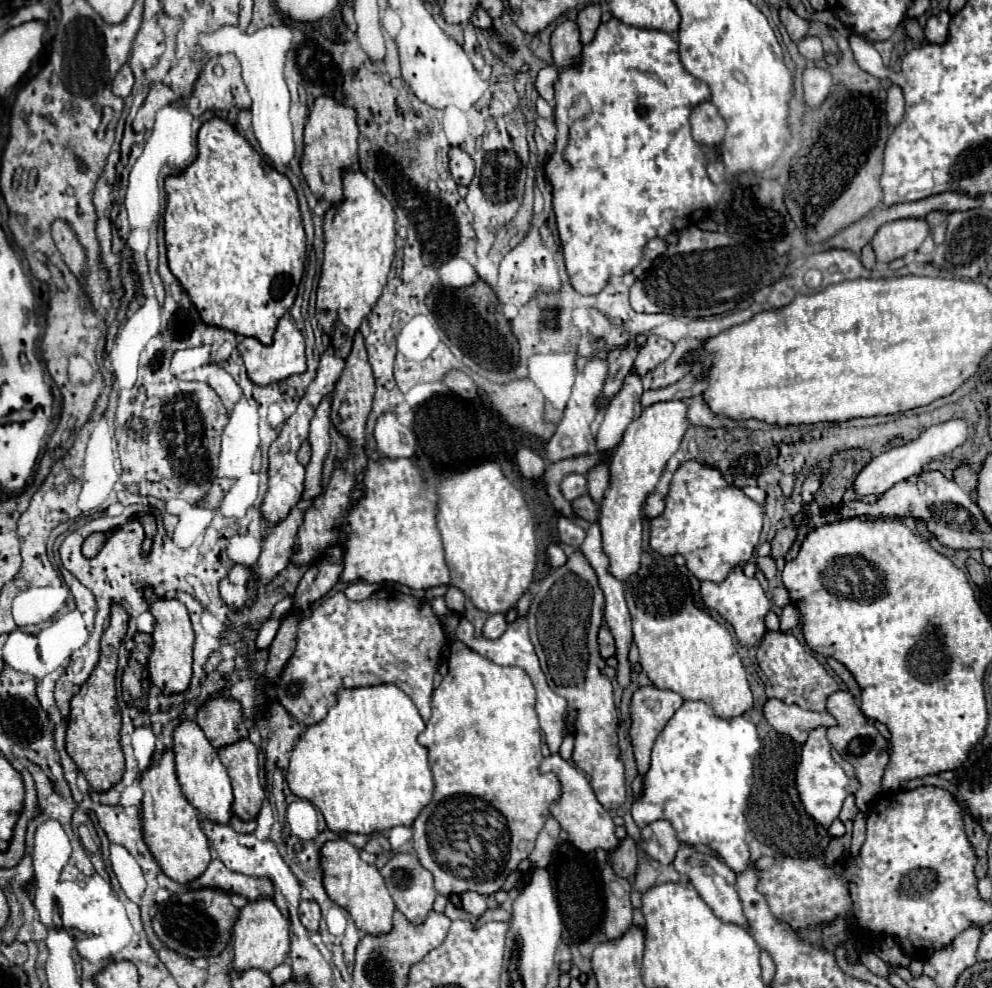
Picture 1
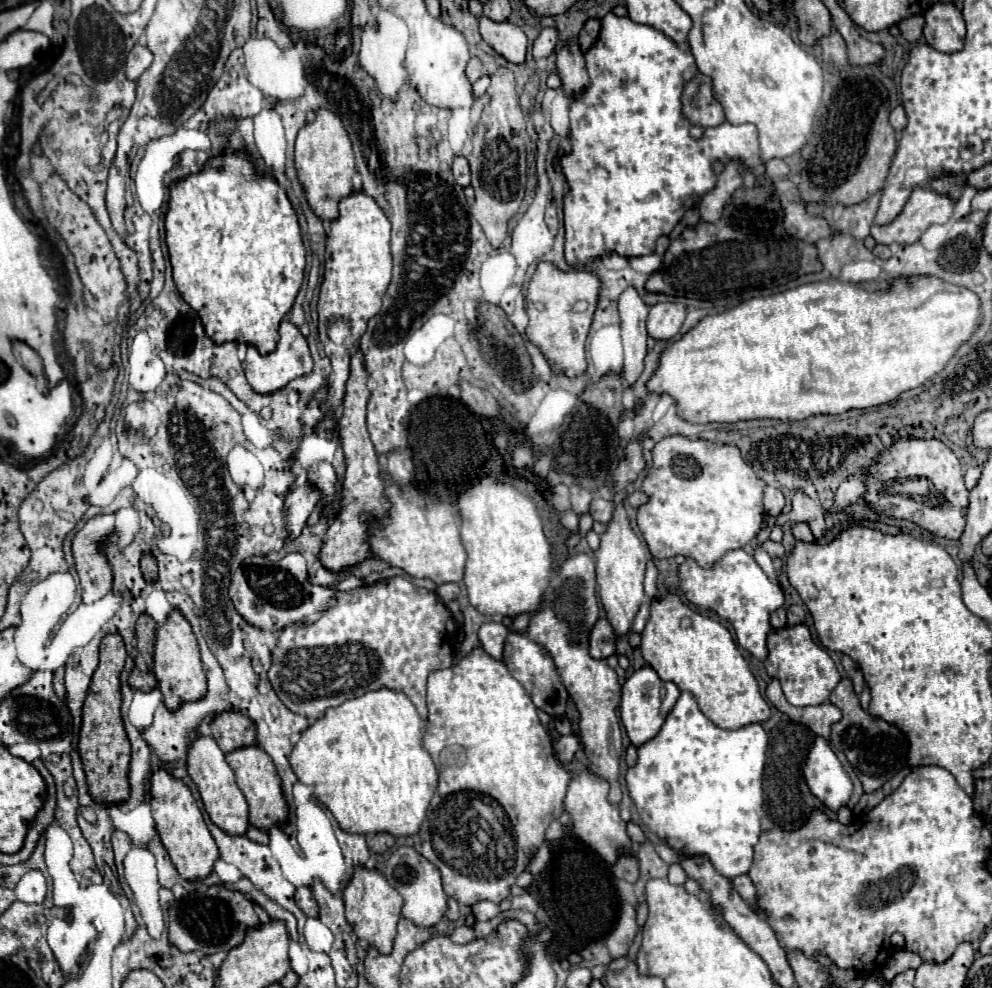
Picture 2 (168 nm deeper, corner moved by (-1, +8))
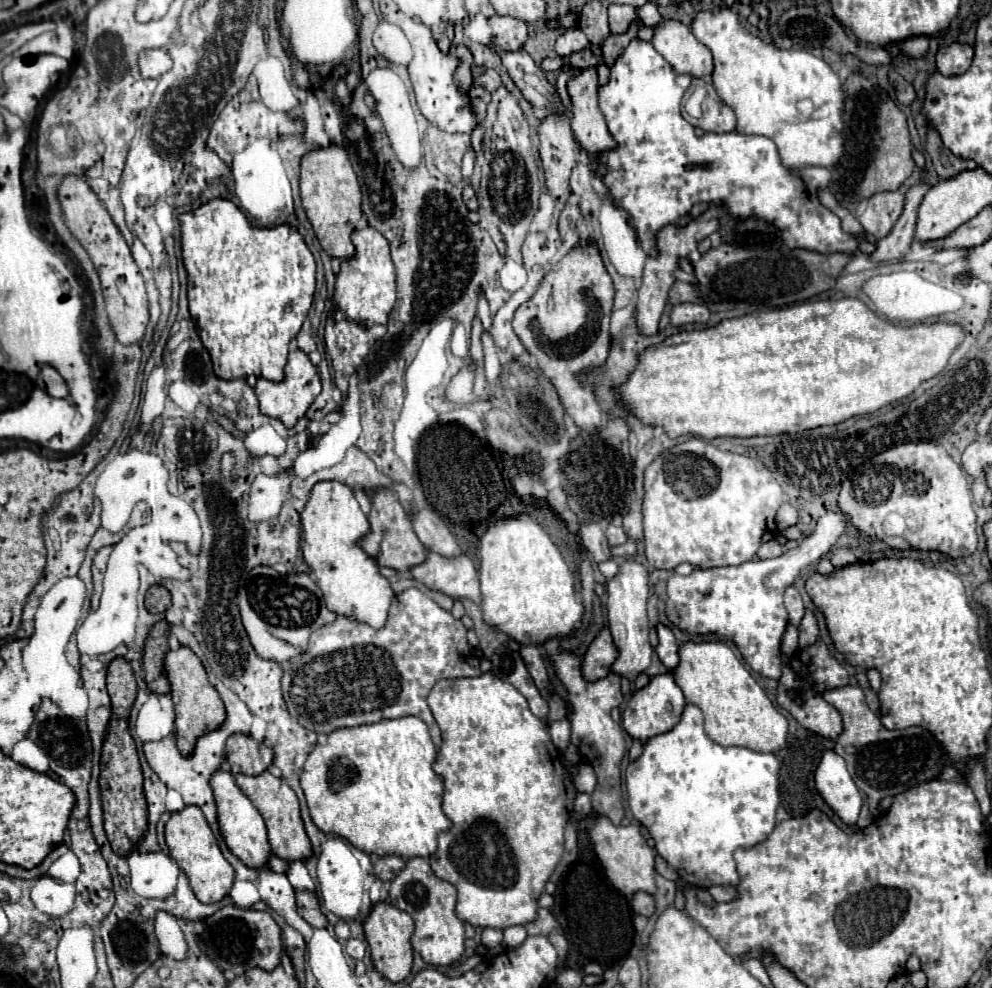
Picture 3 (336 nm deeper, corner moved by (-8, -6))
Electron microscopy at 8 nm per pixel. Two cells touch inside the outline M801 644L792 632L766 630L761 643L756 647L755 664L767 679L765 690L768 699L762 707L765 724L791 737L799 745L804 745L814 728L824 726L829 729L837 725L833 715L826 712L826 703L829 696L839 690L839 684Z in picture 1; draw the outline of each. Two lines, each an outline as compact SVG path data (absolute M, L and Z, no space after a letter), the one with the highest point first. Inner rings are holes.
M766 630L761 643L756 647L756 667L766 677L765 690L768 699L778 698L784 704L799 706L815 712L826 711L826 703L831 694L839 690L835 678L824 665L801 645L792 632Z
M778 698L767 699L762 707L765 724L776 732L792 738L799 745L804 745L814 728L824 726L825 729L837 725L837 720L829 712L815 712L799 706L788 705Z

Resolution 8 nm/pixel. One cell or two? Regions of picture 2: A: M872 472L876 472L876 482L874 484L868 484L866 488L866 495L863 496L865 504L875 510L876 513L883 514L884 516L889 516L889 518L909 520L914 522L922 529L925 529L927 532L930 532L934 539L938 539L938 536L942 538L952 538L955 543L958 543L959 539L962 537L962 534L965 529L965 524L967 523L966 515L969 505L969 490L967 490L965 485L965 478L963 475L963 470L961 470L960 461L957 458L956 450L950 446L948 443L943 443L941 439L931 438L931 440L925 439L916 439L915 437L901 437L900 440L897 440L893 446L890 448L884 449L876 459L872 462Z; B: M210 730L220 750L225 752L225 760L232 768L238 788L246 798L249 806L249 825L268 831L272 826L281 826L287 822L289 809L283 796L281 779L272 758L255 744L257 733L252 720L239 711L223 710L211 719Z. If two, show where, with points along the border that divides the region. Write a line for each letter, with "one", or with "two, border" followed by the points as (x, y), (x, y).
A: one
B: two, border (254, 744), (243, 745), (225, 753)

